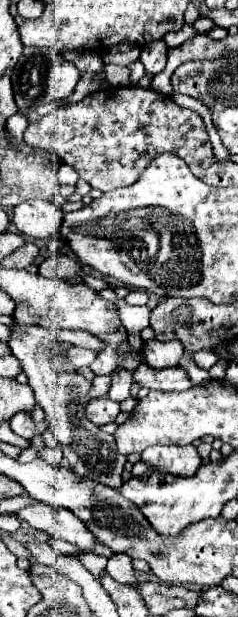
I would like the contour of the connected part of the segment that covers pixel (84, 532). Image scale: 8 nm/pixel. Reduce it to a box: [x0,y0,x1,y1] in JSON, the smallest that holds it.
[18,503,96,553]

